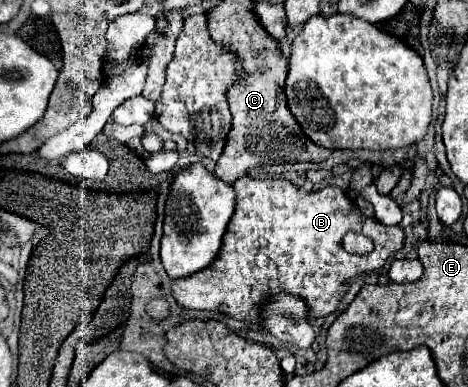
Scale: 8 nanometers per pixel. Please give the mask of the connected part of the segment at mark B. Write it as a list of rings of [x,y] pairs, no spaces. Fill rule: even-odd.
[[[250,176],[238,178],[238,182],[234,182],[232,186],[238,194],[236,212],[228,224],[228,230],[224,234],[224,242],[216,260],[204,270],[172,282],[172,296],[182,308],[218,310],[236,320],[258,322],[258,310],[256,310],[258,302],[262,302],[268,294],[290,292],[306,300],[310,308],[310,318],[326,316],[332,310],[336,310],[340,298],[348,290],[344,282],[350,276],[356,276],[368,270],[380,270],[386,264],[388,256],[404,246],[406,236],[400,226],[384,226],[376,218],[364,216],[356,206],[356,202],[350,200],[346,192],[336,186],[326,186],[316,192],[306,192],[302,188],[296,188],[288,180],[280,180],[280,178],[258,180]],[[350,230],[362,232],[364,236],[372,236],[376,250],[364,256],[346,254],[346,250],[342,248],[342,236]]]

